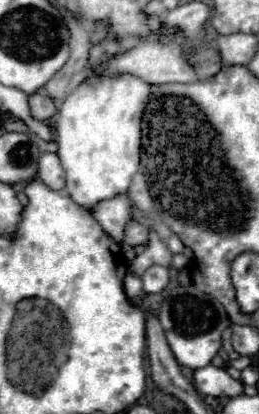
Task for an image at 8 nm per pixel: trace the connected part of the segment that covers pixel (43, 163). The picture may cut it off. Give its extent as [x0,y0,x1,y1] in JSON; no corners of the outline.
[37,152,65,190]

